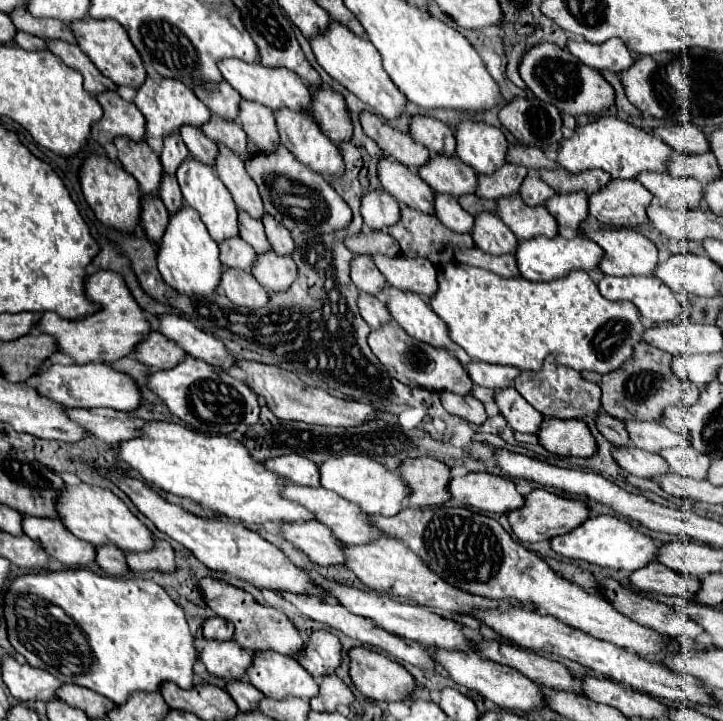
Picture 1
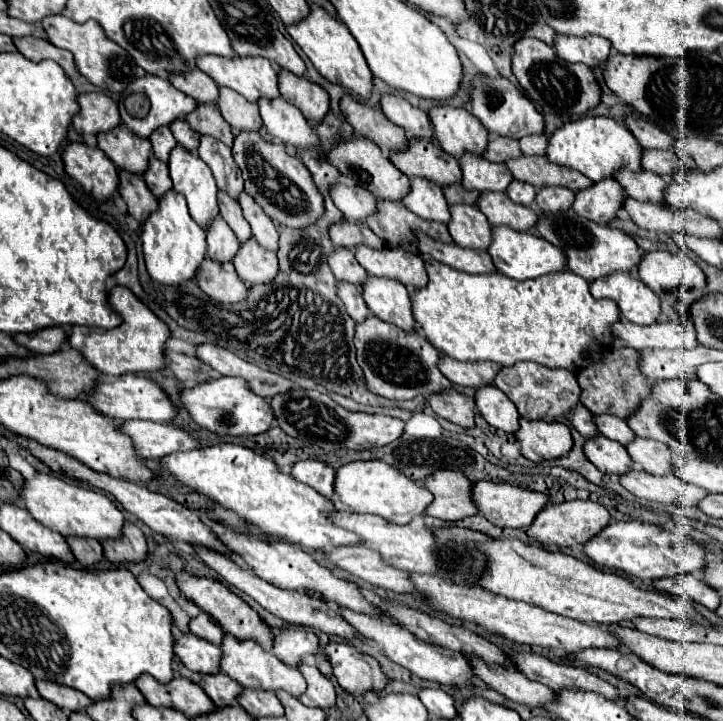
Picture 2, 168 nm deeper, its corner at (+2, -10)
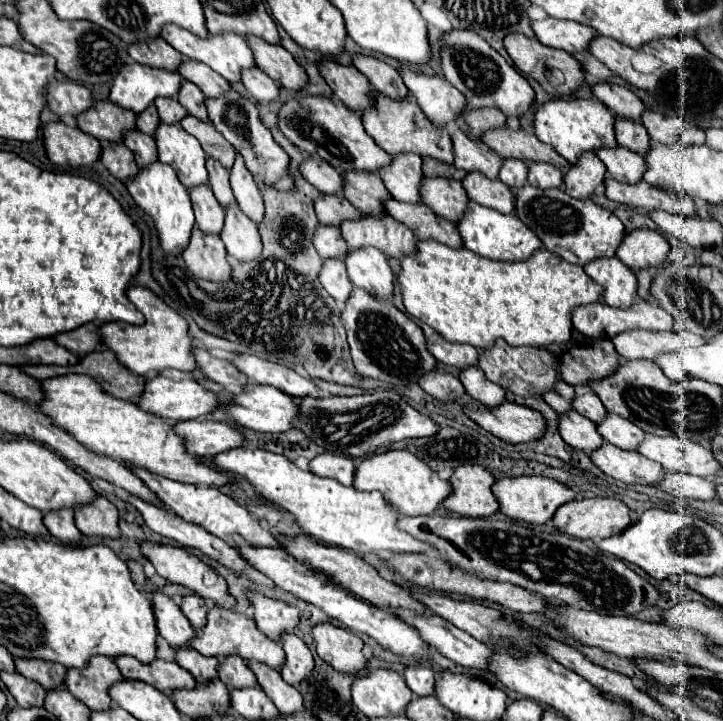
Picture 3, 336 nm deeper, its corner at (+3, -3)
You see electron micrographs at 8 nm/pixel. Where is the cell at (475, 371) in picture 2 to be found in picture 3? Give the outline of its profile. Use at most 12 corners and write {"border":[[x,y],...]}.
{"border":[[430,341],[428,351],[458,369],[478,363],[472,345]]}

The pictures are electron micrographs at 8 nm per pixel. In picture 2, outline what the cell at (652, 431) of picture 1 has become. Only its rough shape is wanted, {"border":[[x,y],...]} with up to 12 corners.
{"border":[[595,416],[603,436],[623,446],[635,440],[633,430],[621,418]]}

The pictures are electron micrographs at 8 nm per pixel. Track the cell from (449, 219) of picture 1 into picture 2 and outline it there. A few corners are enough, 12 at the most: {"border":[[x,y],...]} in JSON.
{"border":[[411,178],[403,204],[425,220],[449,224],[441,186]]}

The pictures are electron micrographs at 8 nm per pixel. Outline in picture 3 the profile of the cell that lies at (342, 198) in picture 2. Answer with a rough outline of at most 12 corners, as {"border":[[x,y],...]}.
{"border":[[310,155],[300,163],[302,177],[322,193],[342,193],[340,173]]}

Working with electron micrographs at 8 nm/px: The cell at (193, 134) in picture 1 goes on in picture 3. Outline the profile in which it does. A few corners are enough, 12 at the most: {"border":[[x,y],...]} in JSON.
{"border":[[156,99],[160,121],[178,125],[186,115],[172,99]]}

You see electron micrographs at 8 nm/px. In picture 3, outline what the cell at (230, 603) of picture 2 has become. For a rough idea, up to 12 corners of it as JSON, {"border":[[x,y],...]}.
{"border":[[144,541],[142,555],[170,583],[234,609],[226,581],[184,547]]}

